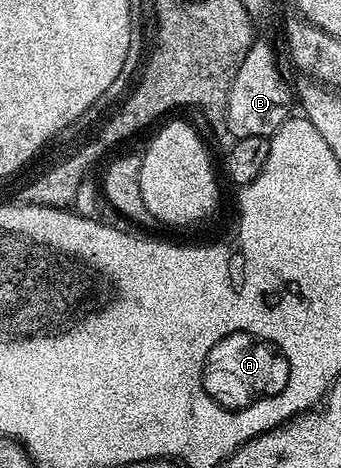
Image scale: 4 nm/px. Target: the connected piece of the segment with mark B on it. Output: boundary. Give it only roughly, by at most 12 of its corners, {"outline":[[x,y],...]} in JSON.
{"outline":[[254,40],[227,95],[229,137],[272,137],[294,90]]}

